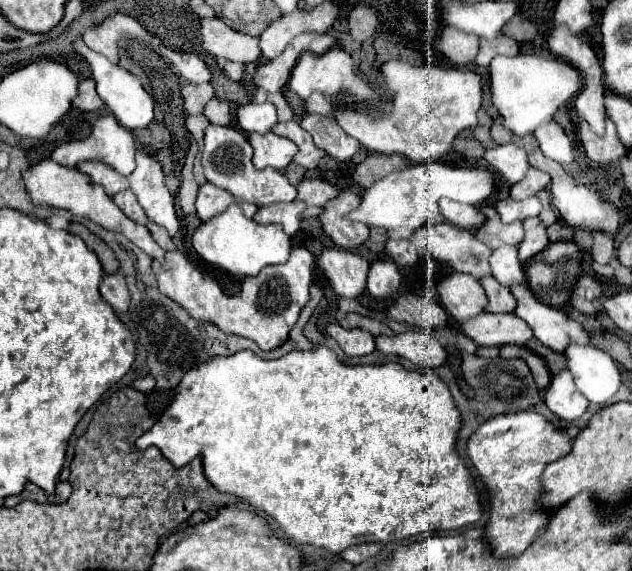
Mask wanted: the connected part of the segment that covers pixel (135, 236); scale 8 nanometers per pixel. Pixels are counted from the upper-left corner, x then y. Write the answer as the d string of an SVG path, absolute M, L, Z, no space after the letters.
M45 158L33 166L29 166L25 172L23 172L23 180L25 180L25 186L27 186L27 192L31 196L31 200L35 204L47 204L47 206L53 206L53 208L63 208L63 210L69 210L71 214L75 216L87 216L89 220L101 224L103 228L107 230L113 230L113 232L119 232L123 234L125 238L129 238L133 244L137 244L141 250L145 250L151 258L159 260L163 258L163 248L157 246L157 242L151 238L149 230L137 222L133 222L131 218L127 218L123 214L123 210L113 202L111 196L105 194L105 190L101 186L91 186L89 180L85 178L83 172L79 170L69 170L57 162L53 162L51 158Z

